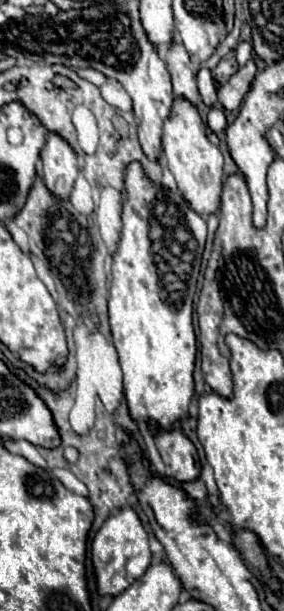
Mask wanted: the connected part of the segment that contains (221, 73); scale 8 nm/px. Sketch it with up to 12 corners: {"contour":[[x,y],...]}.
{"contour":[[235,52],[215,66],[213,76],[221,84],[239,70]]}

